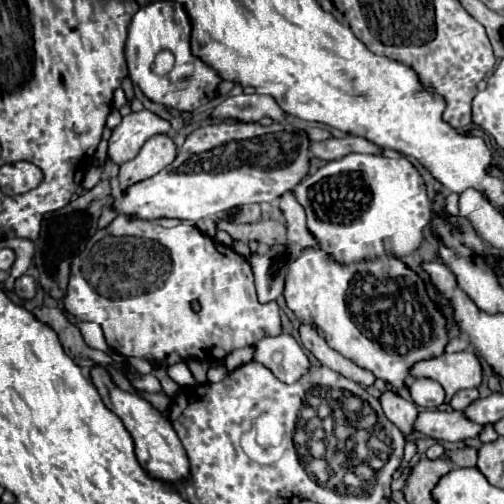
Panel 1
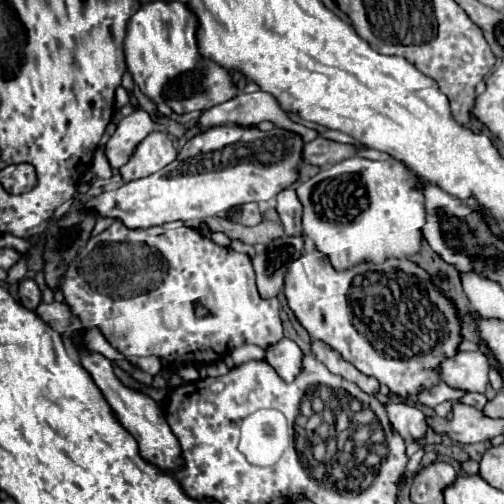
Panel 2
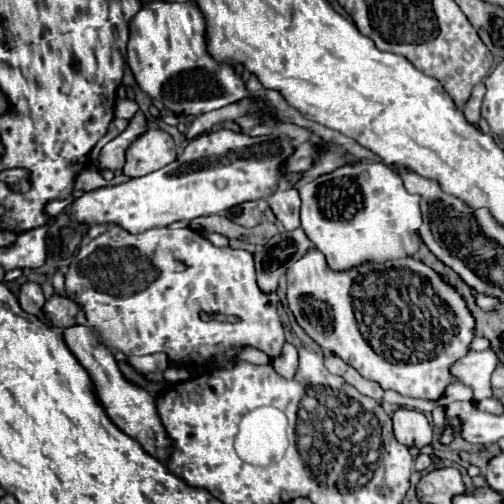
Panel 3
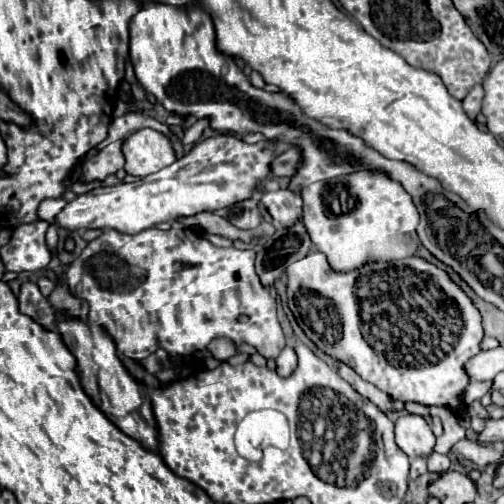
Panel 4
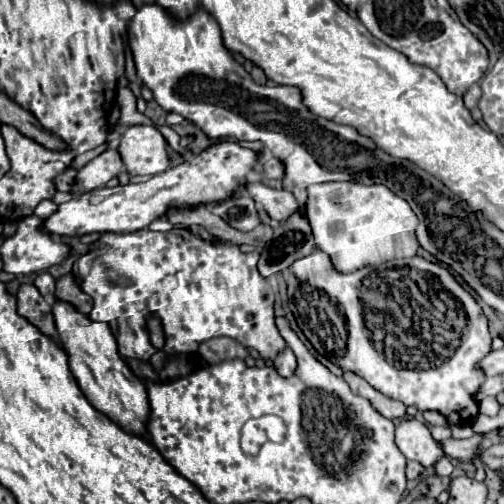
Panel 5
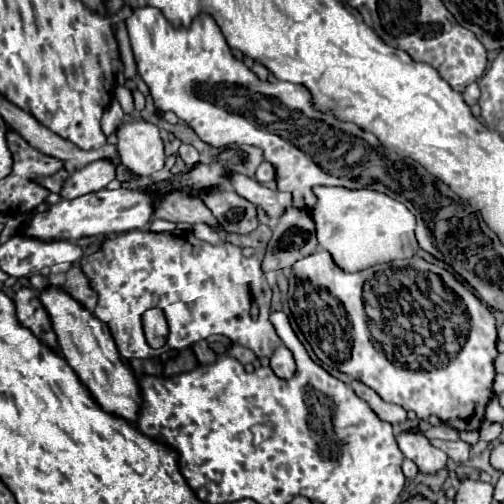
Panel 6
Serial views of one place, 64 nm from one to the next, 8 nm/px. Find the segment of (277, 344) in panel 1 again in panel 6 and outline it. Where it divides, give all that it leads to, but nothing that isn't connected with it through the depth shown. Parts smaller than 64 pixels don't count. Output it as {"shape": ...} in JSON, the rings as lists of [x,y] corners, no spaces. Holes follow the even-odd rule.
{"shape":[[[280,346],[274,356],[270,358],[270,366],[274,370],[276,376],[280,378],[292,378],[294,372],[296,372],[296,362],[294,362],[294,356],[292,352],[286,348],[286,346]]]}

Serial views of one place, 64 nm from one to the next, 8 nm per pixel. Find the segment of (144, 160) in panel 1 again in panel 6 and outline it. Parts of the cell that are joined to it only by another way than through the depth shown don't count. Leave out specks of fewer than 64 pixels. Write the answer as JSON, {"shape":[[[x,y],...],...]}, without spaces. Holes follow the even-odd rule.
{"shape":[[[130,120],[118,128],[120,162],[136,176],[150,176],[164,168],[166,154],[158,126]]]}

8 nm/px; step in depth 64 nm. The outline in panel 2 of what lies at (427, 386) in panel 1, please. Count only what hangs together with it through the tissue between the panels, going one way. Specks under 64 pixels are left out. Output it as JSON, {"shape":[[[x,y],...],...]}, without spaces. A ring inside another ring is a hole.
{"shape":[[[444,382],[432,386],[432,388],[424,388],[418,392],[418,402],[428,406],[428,408],[434,408],[438,404],[442,404],[444,400],[458,400],[460,396],[464,396],[462,390],[454,390],[454,388],[448,388]]]}

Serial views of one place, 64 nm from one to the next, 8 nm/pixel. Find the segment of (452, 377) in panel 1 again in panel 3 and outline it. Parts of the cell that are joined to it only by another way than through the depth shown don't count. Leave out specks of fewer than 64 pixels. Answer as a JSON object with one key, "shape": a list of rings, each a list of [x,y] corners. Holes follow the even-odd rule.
{"shape":[[[492,350],[468,352],[458,362],[452,364],[450,372],[452,376],[458,378],[458,382],[472,388],[476,400],[482,400],[482,398],[493,398],[490,374],[494,372],[496,364],[498,364],[498,358]]]}

